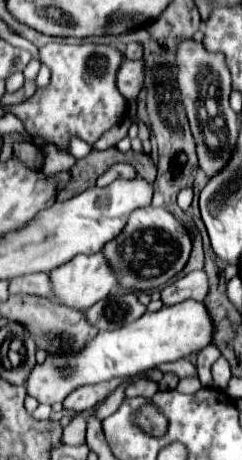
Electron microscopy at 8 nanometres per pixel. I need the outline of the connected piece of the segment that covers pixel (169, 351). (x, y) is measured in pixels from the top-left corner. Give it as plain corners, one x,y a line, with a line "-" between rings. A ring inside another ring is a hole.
182,301
176,305
168,305
156,313
144,313
140,319
134,323
128,323
126,327
118,327
114,331
98,331
96,337
92,337
86,343
86,349
68,353
68,355
58,355
50,353
44,363
34,365
34,371
26,379
26,391
30,397
34,397
38,403
62,403
70,391
82,387
82,385
94,385
94,383
104,383
116,377
132,377
136,373
154,369
162,363
178,361
190,353
198,353
202,347
206,347
212,341
212,321
206,313
206,307
198,301

